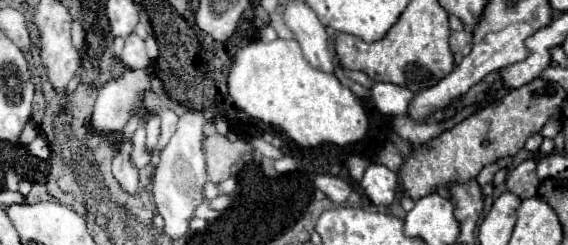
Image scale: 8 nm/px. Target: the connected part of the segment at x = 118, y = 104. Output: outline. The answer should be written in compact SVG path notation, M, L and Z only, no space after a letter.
M126 68L120 78L100 88L90 126L94 132L122 132L142 94L150 88L150 72Z

